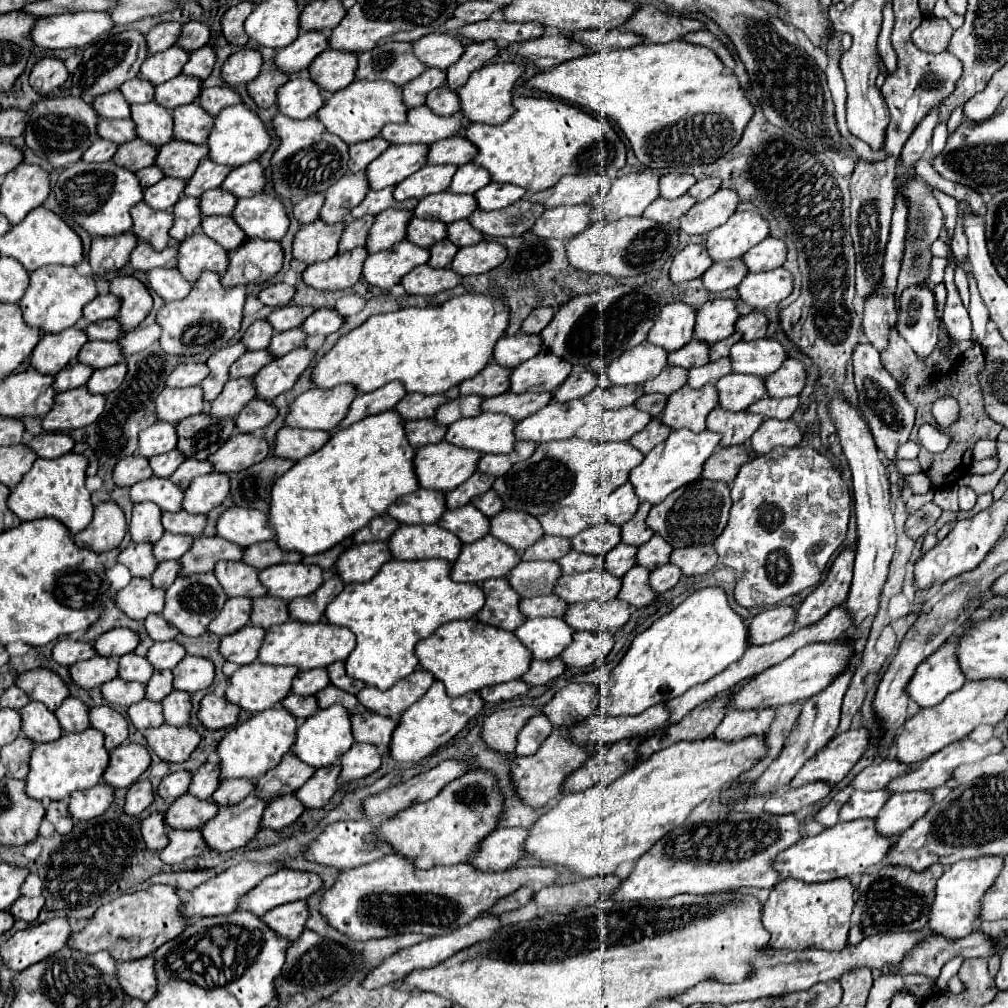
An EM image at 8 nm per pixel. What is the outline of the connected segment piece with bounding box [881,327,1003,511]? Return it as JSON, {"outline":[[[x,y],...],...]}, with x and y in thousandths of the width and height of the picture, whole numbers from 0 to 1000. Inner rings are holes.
{"outline":[[[884,324],[882,340],[874,348],[874,360],[884,370],[884,374],[888,374],[888,378],[892,382],[892,388],[896,388],[896,392],[900,392],[900,396],[904,400],[908,400],[908,404],[910,404],[908,426],[914,420],[928,420],[926,412],[924,412],[924,400],[926,400],[926,396],[934,394],[936,390],[945,392],[947,396],[951,396],[951,402],[953,402],[951,418],[941,426],[941,434],[943,434],[941,443],[932,451],[924,451],[922,447],[912,449],[912,459],[914,459],[916,469],[924,475],[924,485],[918,491],[906,491],[900,497],[898,503],[900,503],[900,507],[904,507],[904,505],[912,505],[914,501],[926,497],[926,487],[930,483],[945,479],[955,469],[959,469],[961,463],[963,463],[963,445],[965,445],[965,441],[971,436],[989,436],[989,432],[991,432],[991,428],[995,424],[991,420],[987,420],[983,414],[979,414],[979,410],[975,406],[975,392],[973,392],[971,380],[967,376],[969,366],[975,360],[975,350],[973,350],[971,340],[957,340],[957,338],[949,338],[943,332],[939,332],[939,340],[930,340],[924,354],[912,356],[900,344],[900,338],[894,336],[890,326]]]}

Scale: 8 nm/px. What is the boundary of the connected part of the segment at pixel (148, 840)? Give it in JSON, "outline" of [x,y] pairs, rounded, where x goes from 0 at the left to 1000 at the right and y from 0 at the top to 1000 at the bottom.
{"outline":[[[150,807],[140,814],[140,828],[148,844],[160,844],[166,838],[166,820],[160,807]]]}

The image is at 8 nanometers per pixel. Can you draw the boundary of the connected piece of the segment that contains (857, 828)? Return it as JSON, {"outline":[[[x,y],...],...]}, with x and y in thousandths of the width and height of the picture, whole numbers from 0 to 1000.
{"outline":[[[852,813],[848,816],[830,816],[826,820],[816,822],[809,830],[801,830],[781,844],[773,846],[769,852],[769,862],[773,870],[787,870],[799,876],[814,876],[832,870],[842,870],[846,866],[856,866],[868,858],[872,858],[884,840],[888,838],[888,830],[878,830],[868,824],[868,813]]]}

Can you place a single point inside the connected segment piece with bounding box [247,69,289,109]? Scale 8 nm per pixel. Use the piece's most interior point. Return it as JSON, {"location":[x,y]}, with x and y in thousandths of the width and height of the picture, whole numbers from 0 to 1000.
{"location":[260,89]}

